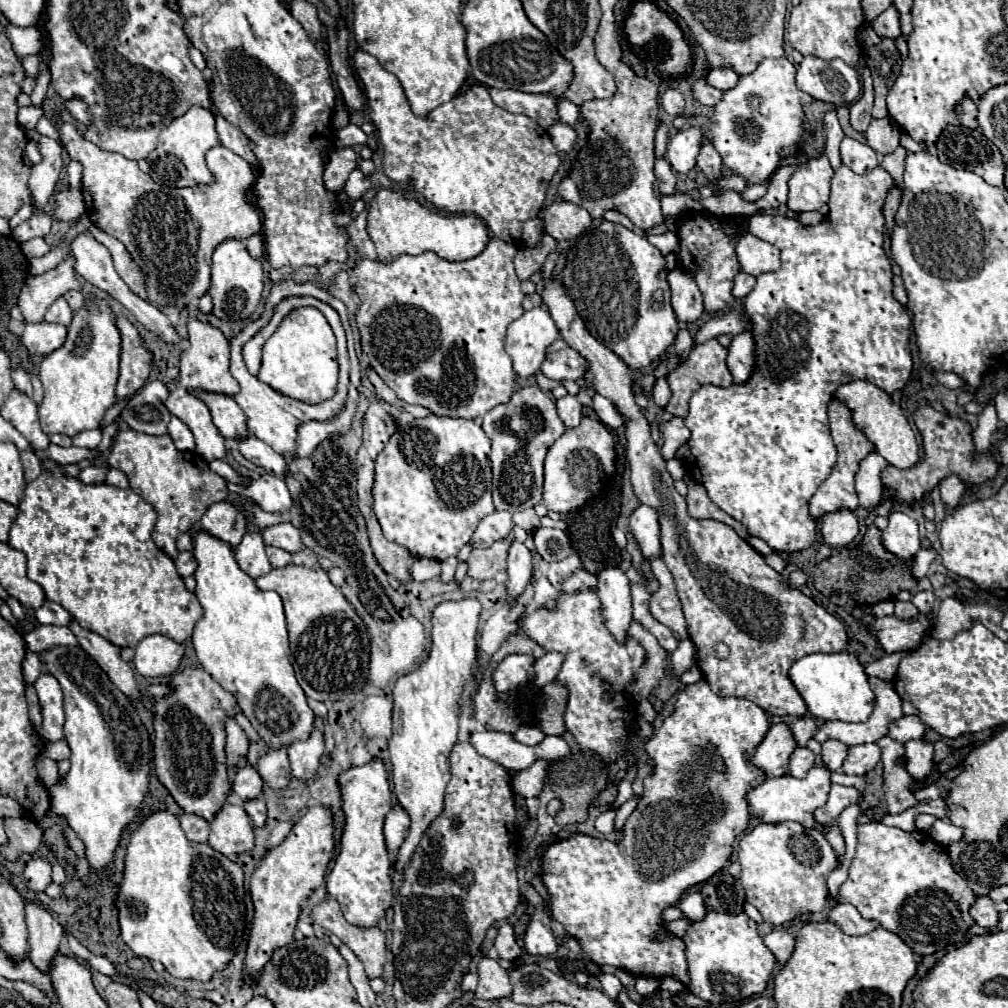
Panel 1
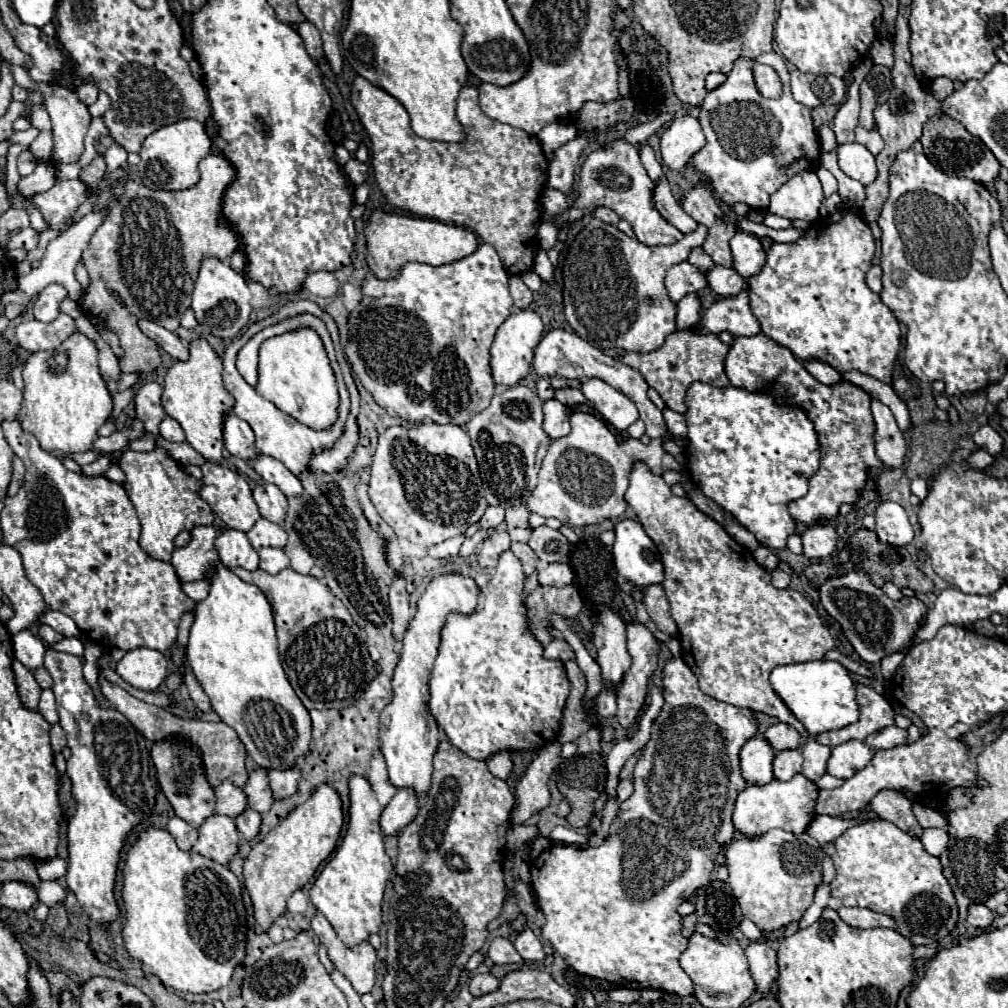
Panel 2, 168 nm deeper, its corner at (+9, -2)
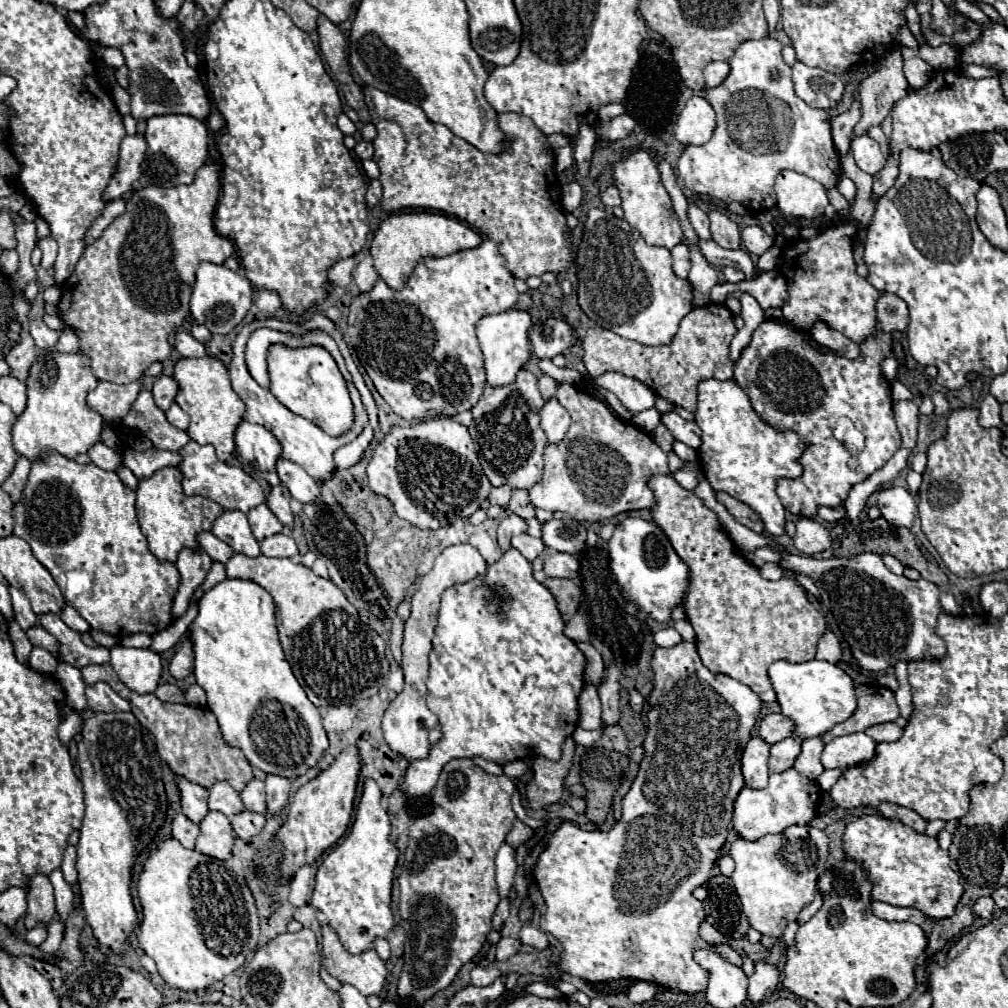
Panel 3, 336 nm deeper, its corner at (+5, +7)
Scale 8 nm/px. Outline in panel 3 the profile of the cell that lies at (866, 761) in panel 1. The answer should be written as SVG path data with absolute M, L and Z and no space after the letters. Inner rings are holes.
M851 733L845 737L833 737L825 743L821 763L825 769L849 769L863 761L873 759L877 743L865 733Z

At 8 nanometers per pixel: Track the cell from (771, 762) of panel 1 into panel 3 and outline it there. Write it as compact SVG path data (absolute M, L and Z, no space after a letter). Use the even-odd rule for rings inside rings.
M751 737L741 759L741 769L747 787L761 789L769 781L769 749L771 745L765 743L761 737Z

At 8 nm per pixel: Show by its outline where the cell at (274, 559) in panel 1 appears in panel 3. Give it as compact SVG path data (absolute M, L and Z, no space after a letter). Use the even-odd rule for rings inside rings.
M277 533L261 541L261 553L265 557L297 557L297 545L289 535Z

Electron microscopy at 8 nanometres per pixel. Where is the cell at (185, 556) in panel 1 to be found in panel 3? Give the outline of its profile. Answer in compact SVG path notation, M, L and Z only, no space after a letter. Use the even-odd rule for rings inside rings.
M187 547L179 553L179 559L175 565L181 573L181 585L179 585L179 593L175 597L175 603L173 603L175 617L181 617L187 611L191 595L205 581L207 573L211 569L211 563L213 563L211 557L203 549L193 551L191 547Z

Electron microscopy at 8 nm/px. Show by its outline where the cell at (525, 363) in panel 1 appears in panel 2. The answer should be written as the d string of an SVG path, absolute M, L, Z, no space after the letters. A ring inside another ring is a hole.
M517 310L501 324L489 348L491 376L497 386L513 386L531 372L533 348L537 346L537 340L541 340L541 334L543 334L543 322L533 310Z

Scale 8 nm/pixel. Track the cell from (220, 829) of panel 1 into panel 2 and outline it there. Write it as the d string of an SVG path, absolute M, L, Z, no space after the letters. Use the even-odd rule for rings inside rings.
M213 814L201 824L199 840L191 850L219 864L229 864L229 860L237 854L237 840L239 832L233 818Z

